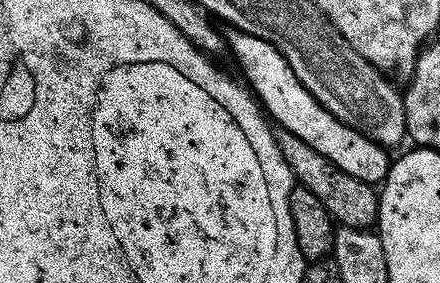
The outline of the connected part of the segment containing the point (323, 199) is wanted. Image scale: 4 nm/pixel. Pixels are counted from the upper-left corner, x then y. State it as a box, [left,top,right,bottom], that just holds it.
[274,128,378,229]

